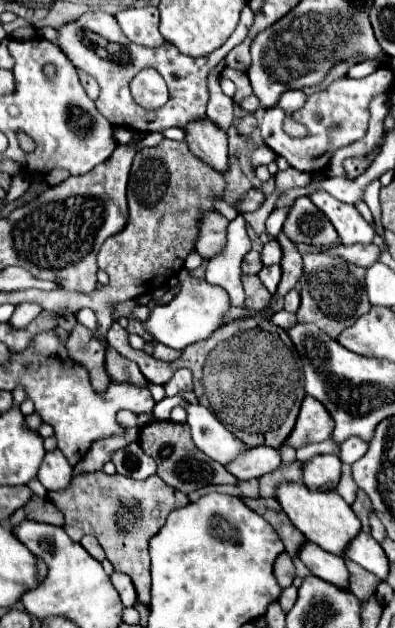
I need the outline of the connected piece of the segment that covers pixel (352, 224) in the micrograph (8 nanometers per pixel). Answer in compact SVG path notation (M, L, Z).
M312 191L308 199L332 221L334 229L340 235L342 245L354 245L354 243L372 243L374 239L374 227L364 221L364 217L358 213L354 205L342 203L334 199L326 191Z

